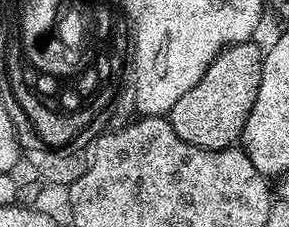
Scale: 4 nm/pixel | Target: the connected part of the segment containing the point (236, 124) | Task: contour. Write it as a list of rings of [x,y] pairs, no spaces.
[[[252,40],[236,42],[221,50],[215,60],[211,60],[207,72],[203,72],[203,80],[183,92],[170,108],[167,117],[171,128],[175,128],[175,136],[208,150],[227,150],[240,143],[247,116],[251,116],[251,108],[255,108],[255,96],[259,96],[264,59],[264,53]]]

